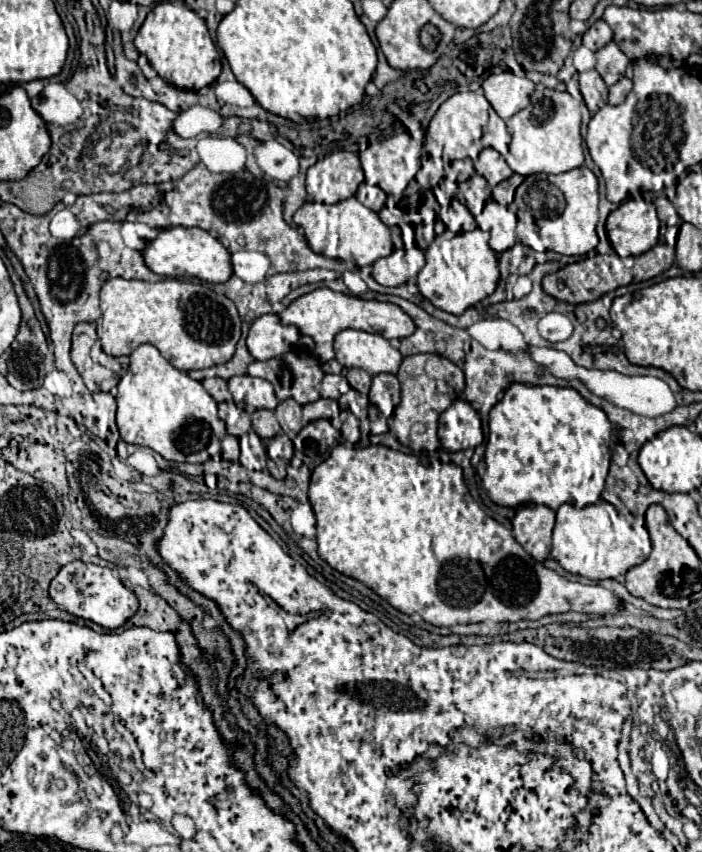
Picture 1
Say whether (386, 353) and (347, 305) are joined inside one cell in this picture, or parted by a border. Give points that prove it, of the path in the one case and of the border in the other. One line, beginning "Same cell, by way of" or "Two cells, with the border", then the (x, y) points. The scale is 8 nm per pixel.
Two cells, with the border (335, 359), (334, 340), (342, 330), (364, 330), (364, 332), (380, 334), (380, 336), (384, 336), (389, 341), (394, 342)

